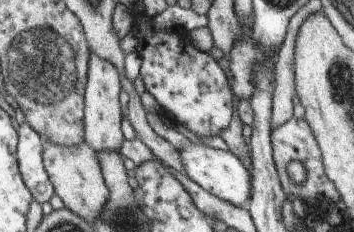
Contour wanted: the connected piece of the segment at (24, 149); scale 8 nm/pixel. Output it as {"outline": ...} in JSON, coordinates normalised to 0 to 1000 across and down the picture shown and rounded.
{"outline":[[[76,522],[51,560],[48,698],[54,750],[76,819],[110,879],[138,871],[153,828],[150,793],[121,707],[127,599],[105,578]]]}

